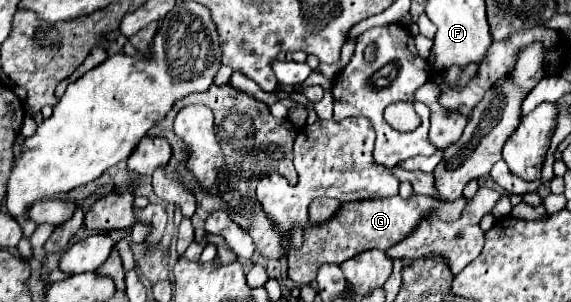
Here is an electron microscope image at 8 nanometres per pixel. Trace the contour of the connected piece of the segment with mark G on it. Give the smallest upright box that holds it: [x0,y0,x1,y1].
[287,194,467,286]

